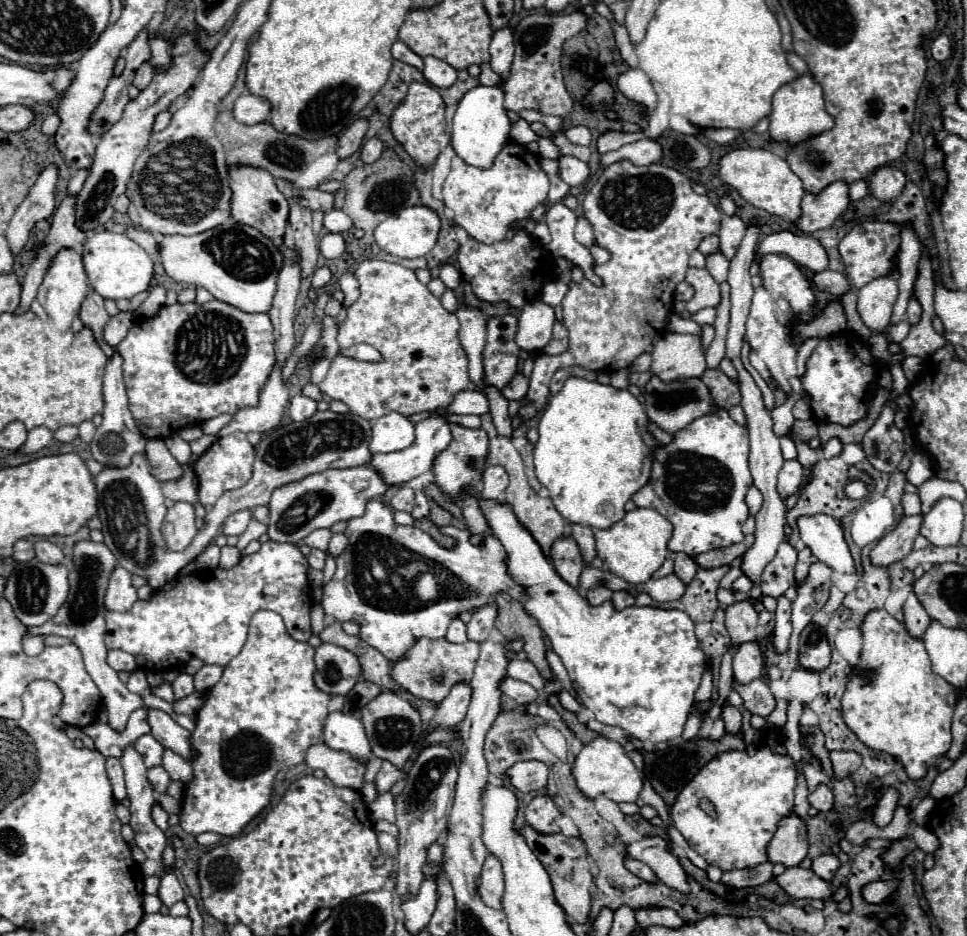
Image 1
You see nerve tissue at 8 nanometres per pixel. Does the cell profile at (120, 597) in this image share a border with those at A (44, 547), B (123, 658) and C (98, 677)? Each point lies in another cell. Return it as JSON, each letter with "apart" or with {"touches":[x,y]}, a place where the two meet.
{"A":"apart","B":"apart","C":{"touches":[106,586]}}

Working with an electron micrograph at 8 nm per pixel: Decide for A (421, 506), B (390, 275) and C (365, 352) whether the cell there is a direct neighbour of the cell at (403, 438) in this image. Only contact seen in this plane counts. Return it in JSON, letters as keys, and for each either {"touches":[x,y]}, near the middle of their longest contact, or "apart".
{"A":"apart","B":{"touches":[390,412]},"C":"apart"}

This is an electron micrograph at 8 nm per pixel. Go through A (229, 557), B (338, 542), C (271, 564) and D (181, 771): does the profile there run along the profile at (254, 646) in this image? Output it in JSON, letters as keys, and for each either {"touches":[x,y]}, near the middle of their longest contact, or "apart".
{"A":"apart","B":"apart","C":{"touches":[248,630]},"D":{"touches":[193,774]}}

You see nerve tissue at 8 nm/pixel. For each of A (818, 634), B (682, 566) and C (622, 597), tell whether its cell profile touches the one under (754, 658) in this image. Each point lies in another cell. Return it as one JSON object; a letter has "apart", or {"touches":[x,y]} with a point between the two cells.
{"A":"apart","B":"apart","C":"apart"}

